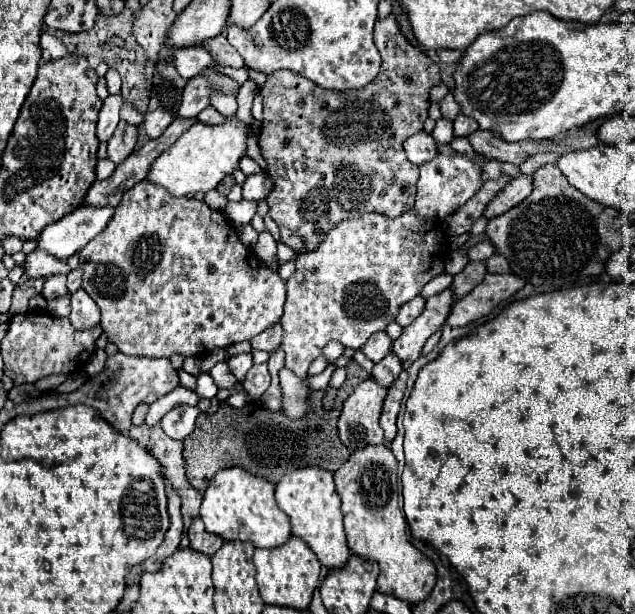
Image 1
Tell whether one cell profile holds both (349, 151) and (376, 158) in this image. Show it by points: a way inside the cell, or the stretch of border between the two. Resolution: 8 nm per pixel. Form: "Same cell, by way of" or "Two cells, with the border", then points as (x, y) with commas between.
Same cell, by way of (363, 155)

